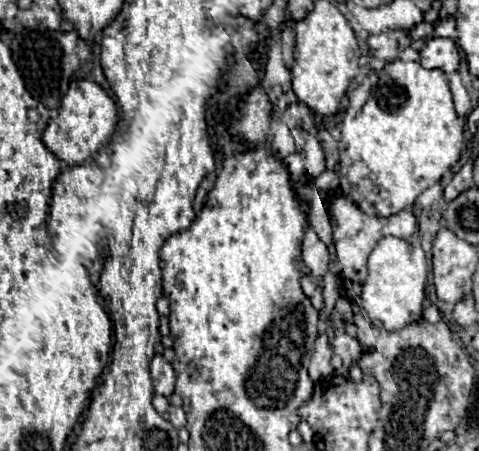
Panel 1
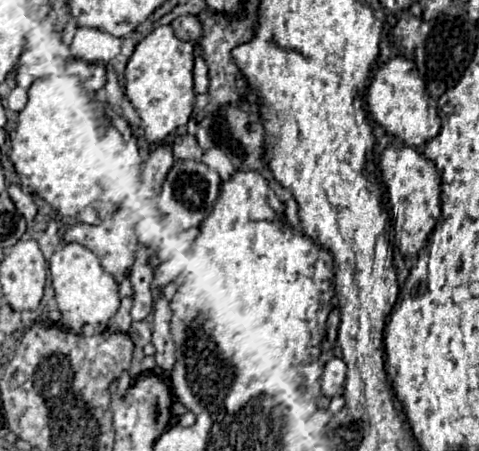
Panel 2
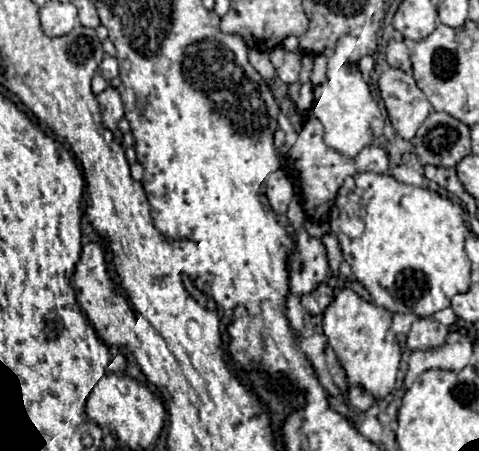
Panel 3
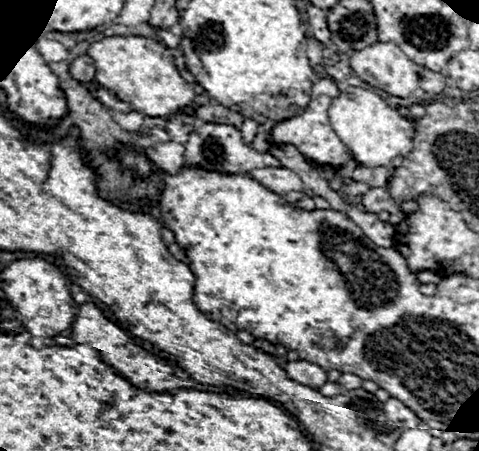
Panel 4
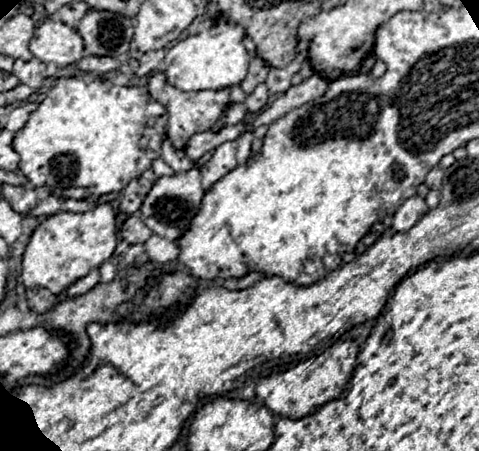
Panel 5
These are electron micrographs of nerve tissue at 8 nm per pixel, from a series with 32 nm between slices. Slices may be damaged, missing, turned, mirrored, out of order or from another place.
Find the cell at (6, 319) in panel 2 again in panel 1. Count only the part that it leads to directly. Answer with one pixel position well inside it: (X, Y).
(465, 311)

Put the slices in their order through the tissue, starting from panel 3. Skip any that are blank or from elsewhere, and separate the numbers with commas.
3, 1, 4, 5, 2

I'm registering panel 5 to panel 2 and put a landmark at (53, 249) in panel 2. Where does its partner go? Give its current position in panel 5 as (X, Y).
(159, 61)

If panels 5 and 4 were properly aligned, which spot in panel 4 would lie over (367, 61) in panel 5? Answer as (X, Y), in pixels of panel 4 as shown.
(428, 274)

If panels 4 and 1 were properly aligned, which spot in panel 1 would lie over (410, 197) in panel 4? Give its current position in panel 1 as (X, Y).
(366, 375)

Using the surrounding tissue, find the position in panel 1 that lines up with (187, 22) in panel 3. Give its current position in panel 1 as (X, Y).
(267, 429)

